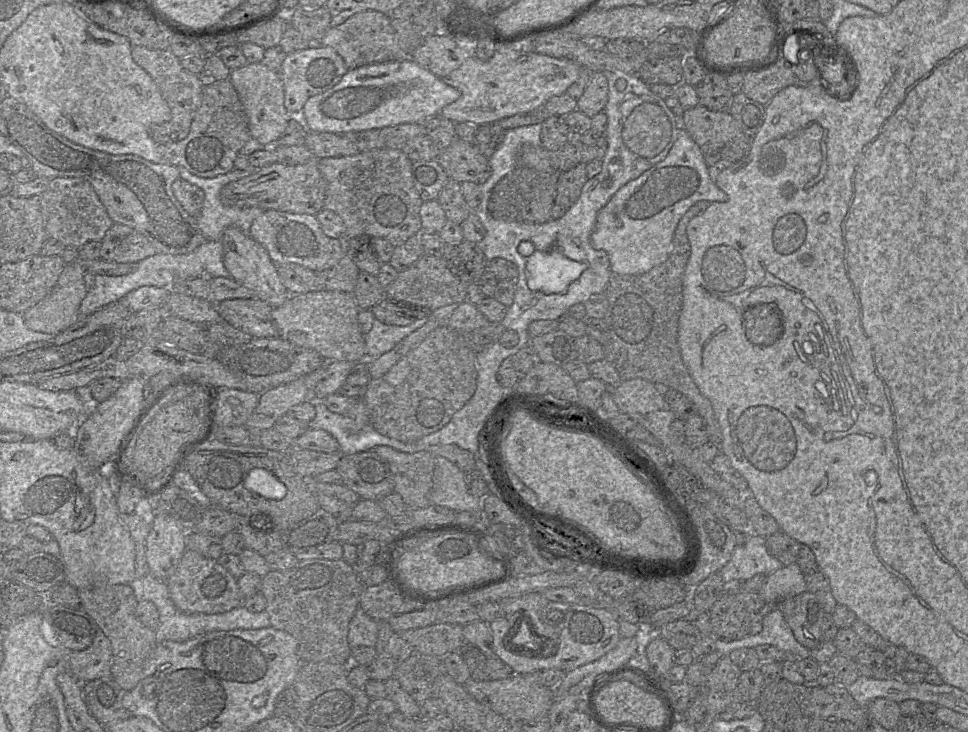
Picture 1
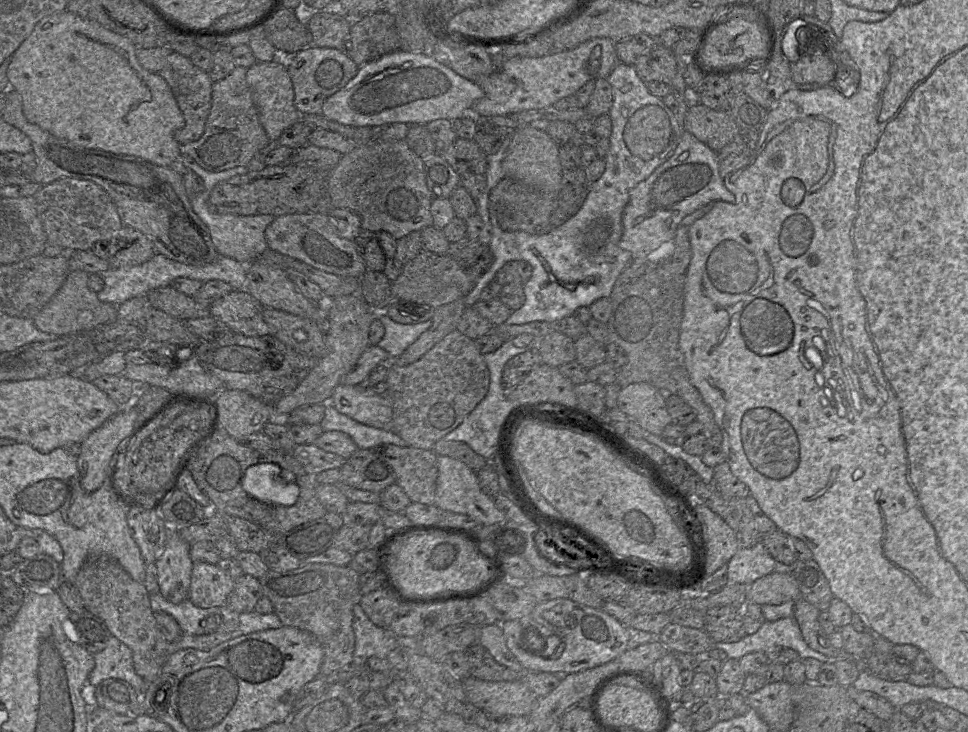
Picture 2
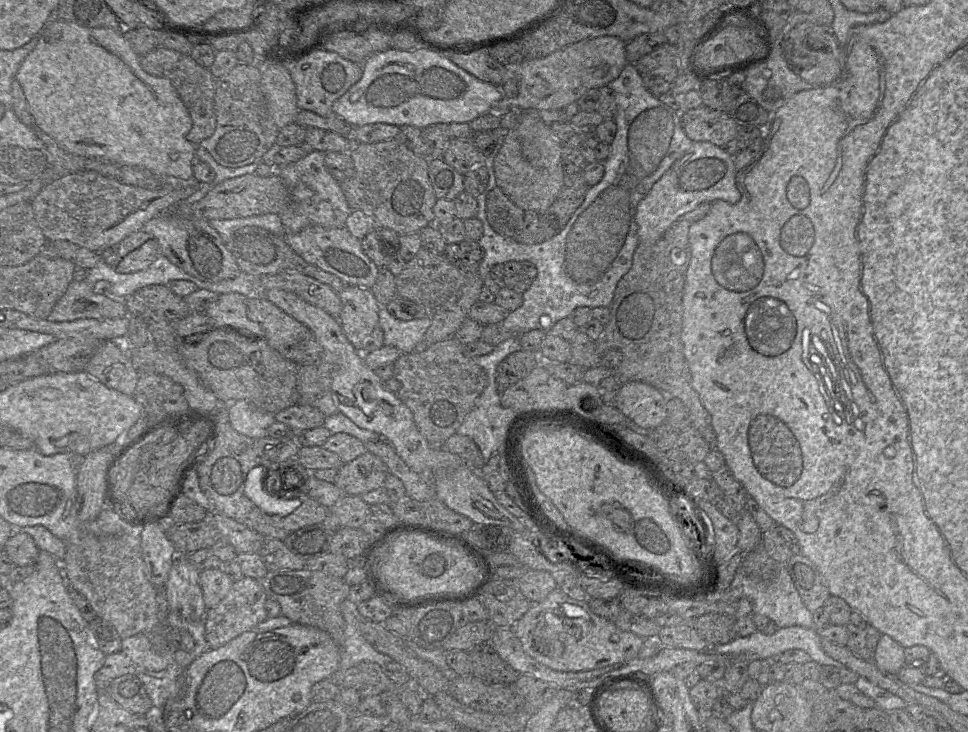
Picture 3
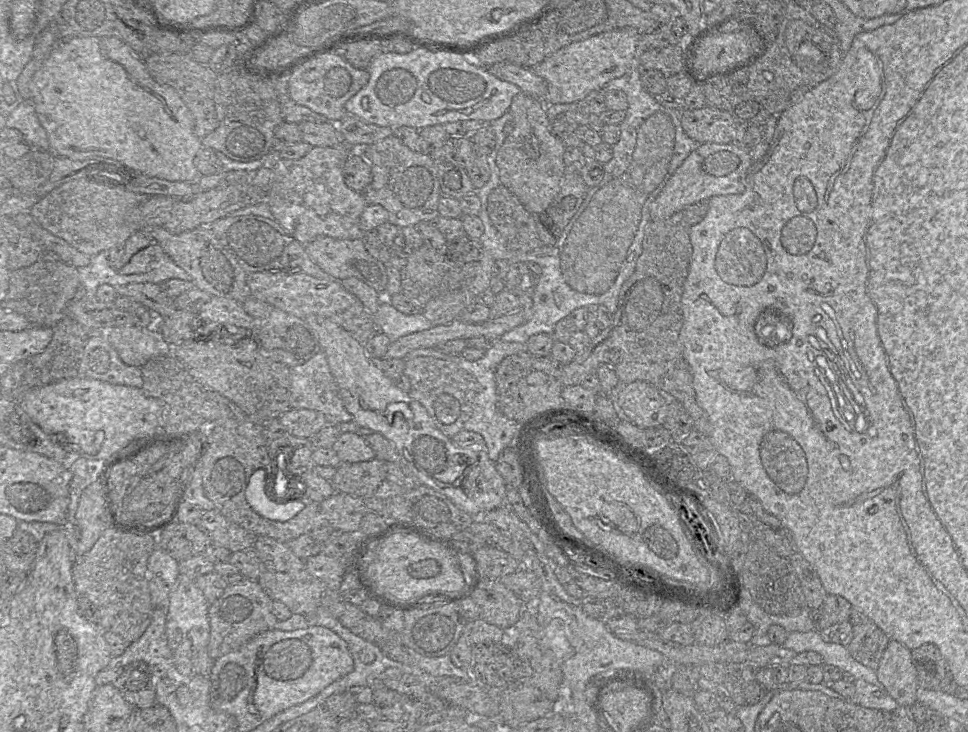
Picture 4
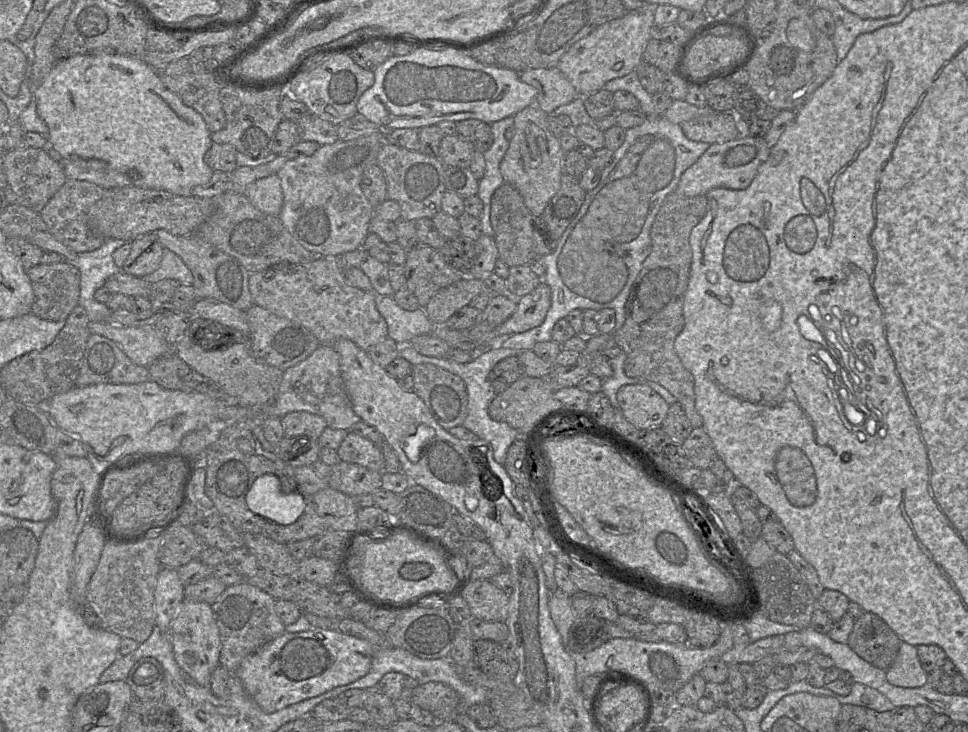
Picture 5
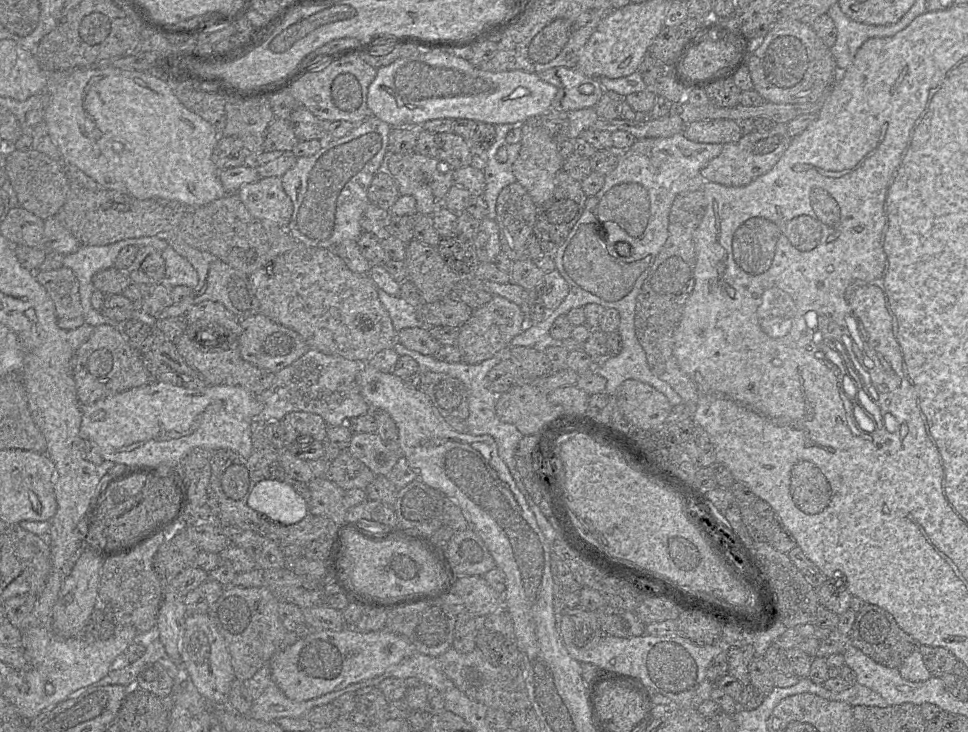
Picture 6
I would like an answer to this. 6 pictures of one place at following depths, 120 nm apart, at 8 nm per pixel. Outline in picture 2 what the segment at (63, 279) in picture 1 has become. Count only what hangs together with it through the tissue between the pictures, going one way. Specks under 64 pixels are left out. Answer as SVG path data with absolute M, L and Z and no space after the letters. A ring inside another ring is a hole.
M82 270L68 273L54 297L31 319L38 330L55 336L73 335L117 320L118 305L101 302L88 287L88 278L89 274Z

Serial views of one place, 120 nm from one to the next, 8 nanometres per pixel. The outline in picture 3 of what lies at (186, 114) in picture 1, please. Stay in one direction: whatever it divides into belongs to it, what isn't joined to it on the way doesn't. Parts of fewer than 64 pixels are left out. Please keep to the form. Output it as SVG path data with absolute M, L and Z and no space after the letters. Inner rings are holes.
M158 46L152 51L139 56L140 64L147 73L168 78L176 88L192 120L191 130L186 136L187 140L197 146L202 140L209 138L216 127L214 113L216 77L211 73L210 69L198 64L189 54L164 46Z

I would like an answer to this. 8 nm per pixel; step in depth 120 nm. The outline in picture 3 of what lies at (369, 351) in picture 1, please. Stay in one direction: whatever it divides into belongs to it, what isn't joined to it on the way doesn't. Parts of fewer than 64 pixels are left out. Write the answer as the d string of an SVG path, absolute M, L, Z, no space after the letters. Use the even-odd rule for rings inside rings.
M381 306L378 327L384 333L384 346L397 348L402 354L422 349L422 340L431 325L431 317L403 321L393 317Z

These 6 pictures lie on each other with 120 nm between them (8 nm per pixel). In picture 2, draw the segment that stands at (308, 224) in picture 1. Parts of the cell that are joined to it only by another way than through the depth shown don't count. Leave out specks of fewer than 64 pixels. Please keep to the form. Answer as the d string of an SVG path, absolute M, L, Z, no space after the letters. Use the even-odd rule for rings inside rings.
M306 212L276 216L265 229L264 235L269 249L324 272L360 278L367 270L355 242L337 234L328 214Z

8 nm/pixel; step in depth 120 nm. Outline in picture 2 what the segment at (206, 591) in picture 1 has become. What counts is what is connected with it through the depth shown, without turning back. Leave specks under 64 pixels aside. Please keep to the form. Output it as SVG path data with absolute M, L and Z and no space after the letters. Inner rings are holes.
M195 562L188 599L197 607L208 609L228 606L234 580L217 564Z

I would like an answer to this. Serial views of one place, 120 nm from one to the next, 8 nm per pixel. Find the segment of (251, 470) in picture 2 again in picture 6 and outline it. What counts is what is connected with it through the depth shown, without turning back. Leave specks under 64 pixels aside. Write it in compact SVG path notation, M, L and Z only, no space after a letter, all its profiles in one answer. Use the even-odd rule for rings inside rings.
M262 480L252 489L248 505L281 524L294 524L308 513L306 501L284 482Z

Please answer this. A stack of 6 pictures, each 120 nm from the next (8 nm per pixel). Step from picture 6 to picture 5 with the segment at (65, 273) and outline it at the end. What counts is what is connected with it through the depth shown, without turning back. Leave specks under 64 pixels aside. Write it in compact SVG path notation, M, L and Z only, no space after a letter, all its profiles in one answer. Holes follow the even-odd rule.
M70 262L42 264L27 270L34 292L30 313L44 320L65 321L79 305L80 272Z

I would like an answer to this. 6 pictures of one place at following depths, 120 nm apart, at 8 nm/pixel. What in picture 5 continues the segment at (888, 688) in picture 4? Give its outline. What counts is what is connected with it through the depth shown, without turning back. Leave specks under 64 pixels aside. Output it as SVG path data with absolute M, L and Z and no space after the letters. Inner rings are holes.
M902 642L895 661L886 670L886 678L891 685L901 688L919 688L928 683L928 673L920 663L915 646Z

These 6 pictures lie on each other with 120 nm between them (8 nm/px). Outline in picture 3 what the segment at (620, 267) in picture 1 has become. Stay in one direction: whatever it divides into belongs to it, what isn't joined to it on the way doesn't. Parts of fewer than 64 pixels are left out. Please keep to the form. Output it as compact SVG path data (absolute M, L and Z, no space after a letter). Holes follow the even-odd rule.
M694 142L691 148L661 176L636 208L638 239L642 244L658 241L670 225L701 203L724 200L735 204L740 200L736 186L733 157L722 147L710 142Z

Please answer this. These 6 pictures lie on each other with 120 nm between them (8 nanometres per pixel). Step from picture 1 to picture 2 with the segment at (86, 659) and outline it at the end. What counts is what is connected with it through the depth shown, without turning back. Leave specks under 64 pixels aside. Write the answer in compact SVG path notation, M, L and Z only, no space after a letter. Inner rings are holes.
M116 637L109 638L105 649L95 654L94 660L95 666L88 678L91 686L95 687L106 679L118 678L127 681L137 692L145 693L148 683L136 673L131 649Z

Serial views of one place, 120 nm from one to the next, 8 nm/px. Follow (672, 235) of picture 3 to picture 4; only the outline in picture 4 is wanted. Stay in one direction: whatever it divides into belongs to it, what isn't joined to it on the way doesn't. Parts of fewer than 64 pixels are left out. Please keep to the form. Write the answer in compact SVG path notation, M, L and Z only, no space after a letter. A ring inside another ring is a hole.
M700 200L684 207L670 217L648 222L644 231L642 252L637 259L634 272L620 289L613 323L596 338L591 339L589 346L583 352L576 353L575 358L569 364L563 365L562 375L558 379L563 387L580 385L584 378L590 374L595 374L597 368L604 364L604 356L608 351L619 350L620 361L614 367L614 370L620 383L629 384L635 381L643 381L657 389L668 392L686 409L692 419L693 429L697 429L702 434L710 437L710 423L705 411L697 402L693 377L683 357L679 342L679 334L683 323L682 292L692 256L690 230L692 226L705 217L708 209L709 200Z

